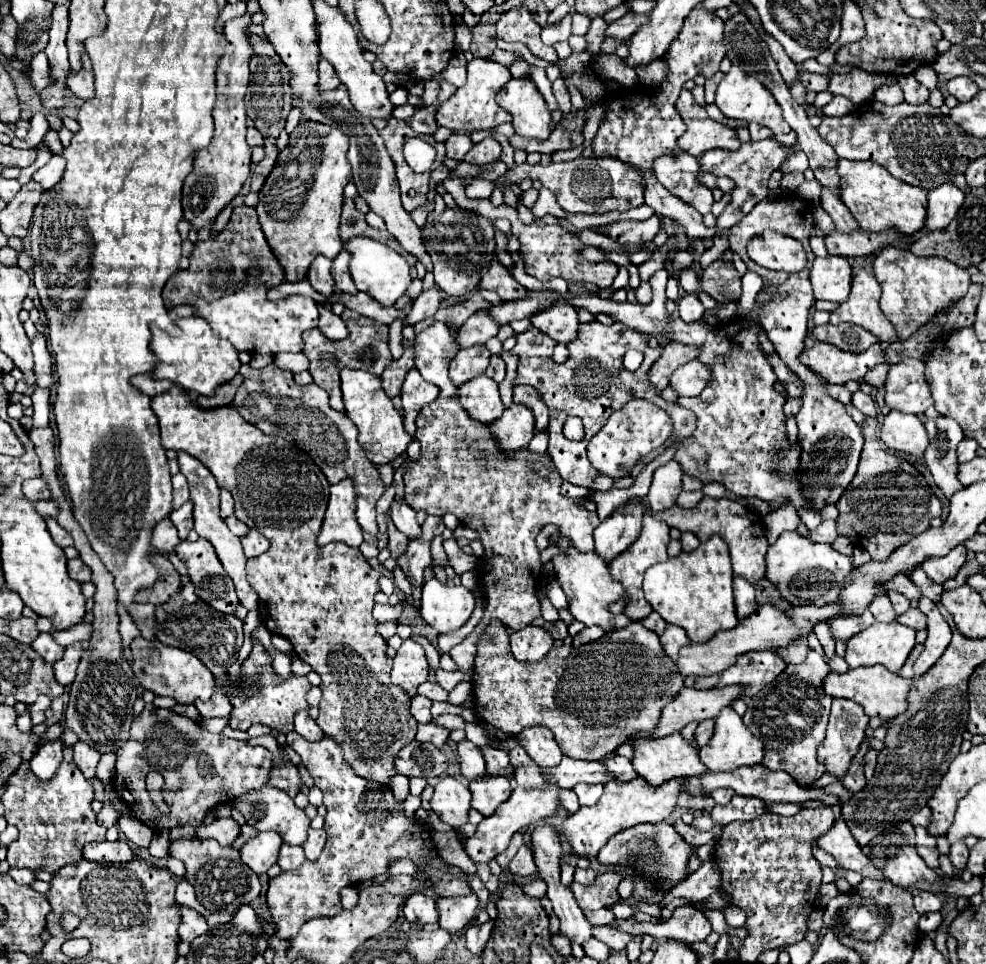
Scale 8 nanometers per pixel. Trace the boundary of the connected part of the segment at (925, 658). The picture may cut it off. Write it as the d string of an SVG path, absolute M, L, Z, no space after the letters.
M927 597L919 599L919 609L927 615L927 641L925 641L925 649L919 655L919 659L915 661L915 677L925 675L941 657L941 653L947 649L947 645L951 643L951 627L947 625L947 621L941 617L939 609L935 607L935 603Z

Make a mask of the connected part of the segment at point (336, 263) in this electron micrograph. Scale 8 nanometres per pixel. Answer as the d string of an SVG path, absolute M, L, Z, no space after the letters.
M343 249L335 259L333 259L333 279L335 279L335 285L339 291L343 293L351 293L355 295L357 293L357 287L351 279L351 273L349 273L349 261L351 261L351 253L347 249Z

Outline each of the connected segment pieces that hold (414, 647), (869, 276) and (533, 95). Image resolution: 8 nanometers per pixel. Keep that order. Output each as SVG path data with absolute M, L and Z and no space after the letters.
M405 639L393 659L391 681L403 687L413 697L417 687L427 681L427 673L429 673L429 663L423 647L413 639Z
M861 269L859 273L855 271L851 283L851 295L831 313L831 323L837 325L847 321L871 331L881 343L897 341L899 337L893 323L879 309L879 297L881 297L881 285L875 279L875 275L865 269Z
M511 79L497 95L497 103L513 115L517 135L533 139L549 139L551 111L531 79Z

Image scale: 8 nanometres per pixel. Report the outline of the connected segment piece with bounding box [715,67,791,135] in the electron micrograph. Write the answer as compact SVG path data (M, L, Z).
M731 67L731 71L719 83L717 97L715 97L715 105L721 109L721 113L725 117L739 119L739 121L747 121L747 123L755 123L757 121L759 125L769 127L773 131L773 135L789 133L791 131L791 127L785 123L785 119L781 115L781 107L773 99L773 95L769 95L769 91L761 85L761 81L753 79L751 75L745 75L739 67Z

